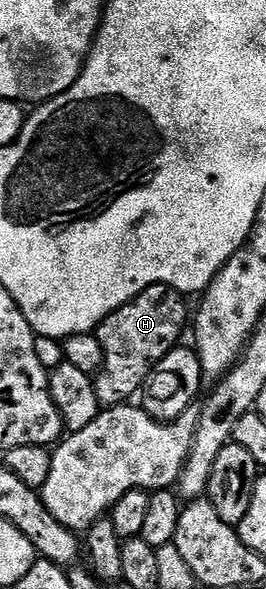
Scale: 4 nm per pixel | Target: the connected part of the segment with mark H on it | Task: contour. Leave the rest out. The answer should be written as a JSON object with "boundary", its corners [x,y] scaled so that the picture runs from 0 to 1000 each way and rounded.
{"boundary":[[[568,484],[549,487],[549,494],[534,494],[504,508],[489,508],[489,514],[474,514],[459,521],[444,521],[444,528],[429,528],[395,545],[361,557],[357,569],[383,582],[383,596],[391,598],[391,620],[376,632],[357,635],[361,662],[368,664],[368,677],[380,689],[417,691],[425,688],[459,688],[500,679],[496,674],[538,662],[541,654],[556,649],[556,640],[571,635],[571,626],[620,603],[680,584],[677,570],[692,565],[692,550],[714,545],[714,518],[699,513],[695,499],[677,497],[662,491],[639,489],[632,484]]]}

